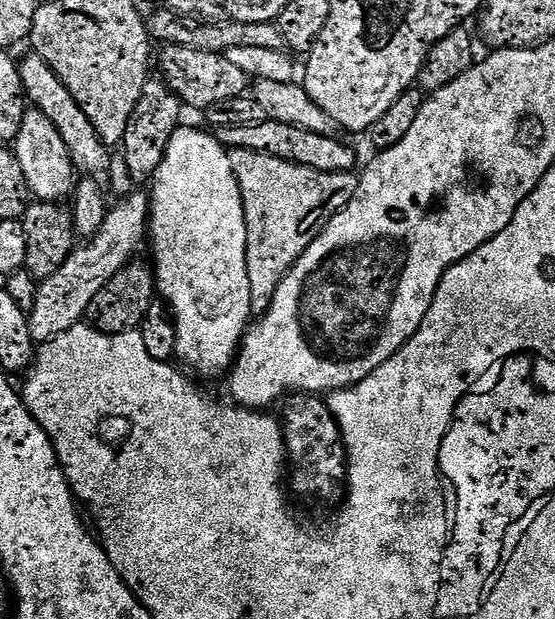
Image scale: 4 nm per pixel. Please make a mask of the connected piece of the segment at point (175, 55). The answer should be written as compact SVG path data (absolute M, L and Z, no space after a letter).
M169 46L162 49L162 77L169 89L189 109L203 110L239 97L249 88L247 74L230 63L227 56L193 49L189 46Z

